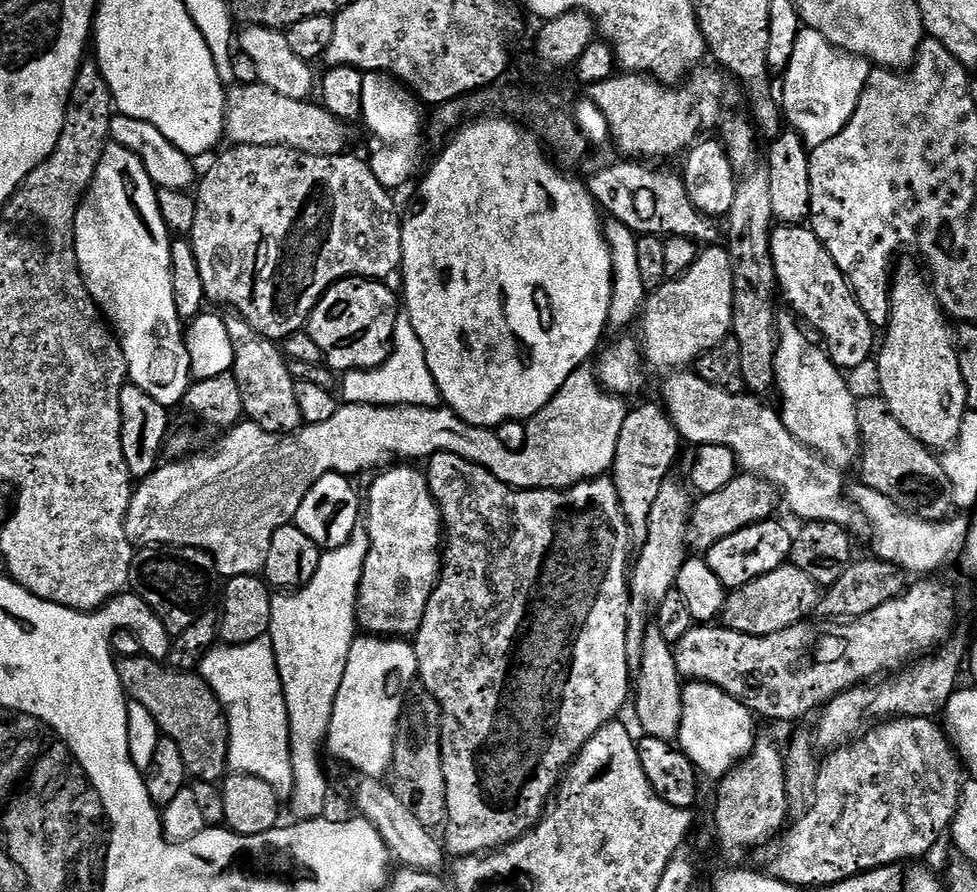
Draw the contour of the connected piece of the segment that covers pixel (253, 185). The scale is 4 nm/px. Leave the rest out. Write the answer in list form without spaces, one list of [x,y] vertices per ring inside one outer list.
[[[238,144],[229,147],[229,152],[221,151],[216,161],[208,168],[208,173],[201,175],[195,189],[196,213],[194,226],[190,233],[194,258],[198,258],[198,270],[202,273],[202,286],[209,301],[217,300],[220,304],[229,304],[233,313],[239,314],[258,334],[268,340],[283,342],[286,337],[301,331],[307,325],[314,306],[331,284],[345,280],[347,276],[365,278],[388,278],[392,271],[400,268],[402,250],[402,216],[396,213],[396,204],[392,201],[393,193],[378,182],[372,173],[372,165],[367,159],[359,160],[356,156],[341,154],[338,156],[315,156],[312,152],[299,152],[282,146],[250,146]]]

